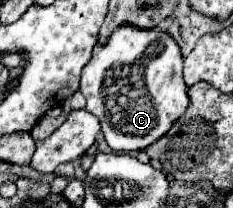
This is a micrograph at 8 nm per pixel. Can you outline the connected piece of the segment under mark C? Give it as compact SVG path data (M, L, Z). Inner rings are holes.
M119 25L105 45L97 43L93 47L93 57L81 71L81 87L79 91L87 99L87 111L91 111L101 121L101 131L109 147L117 153L141 151L155 143L161 135L169 131L175 119L179 119L187 105L189 97L183 81L183 55L179 45L167 33L157 29L133 29L133 25Z

